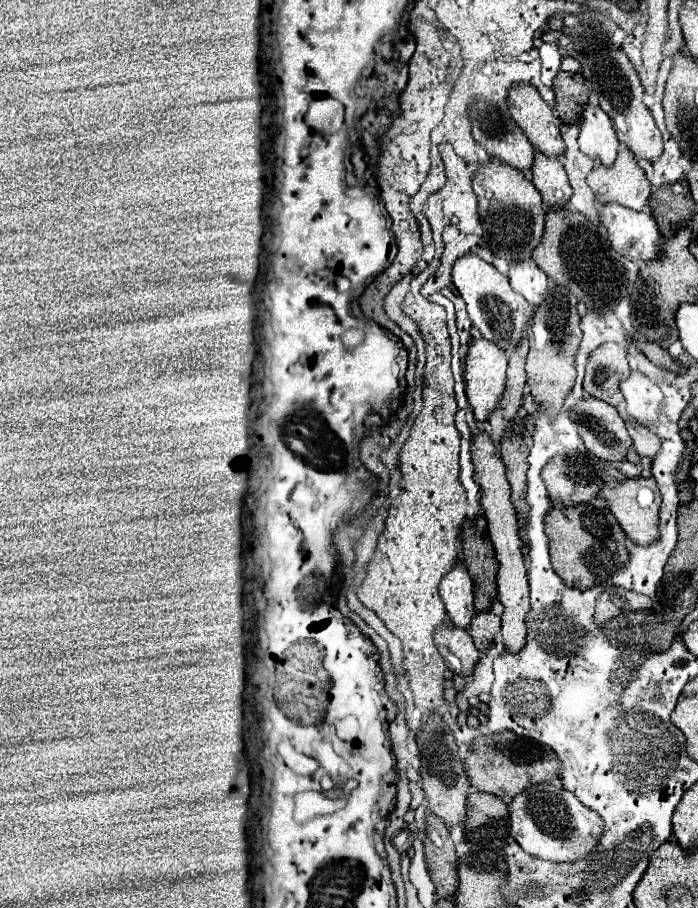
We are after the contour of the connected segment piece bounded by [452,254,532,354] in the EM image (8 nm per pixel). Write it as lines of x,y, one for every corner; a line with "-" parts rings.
466,254
456,260
452,268
452,280
466,302
468,316
478,334
488,342
500,344
504,352
514,352
524,336
526,326
532,322
532,306
512,290
508,278
502,276
492,264
480,260
474,254

